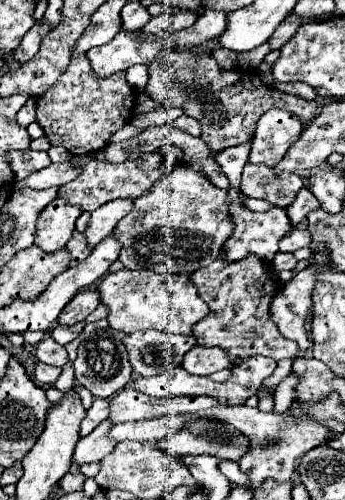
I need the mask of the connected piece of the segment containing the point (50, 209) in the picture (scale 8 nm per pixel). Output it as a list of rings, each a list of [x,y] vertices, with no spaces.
[[[57,196],[37,220],[35,244],[45,252],[63,248],[69,242],[75,230],[75,220],[81,216],[81,212],[81,208],[67,204],[63,198]]]

